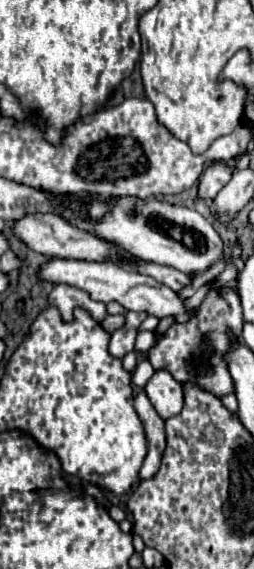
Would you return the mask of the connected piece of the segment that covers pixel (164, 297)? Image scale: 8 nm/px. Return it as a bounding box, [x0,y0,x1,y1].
[40,259,198,323]

